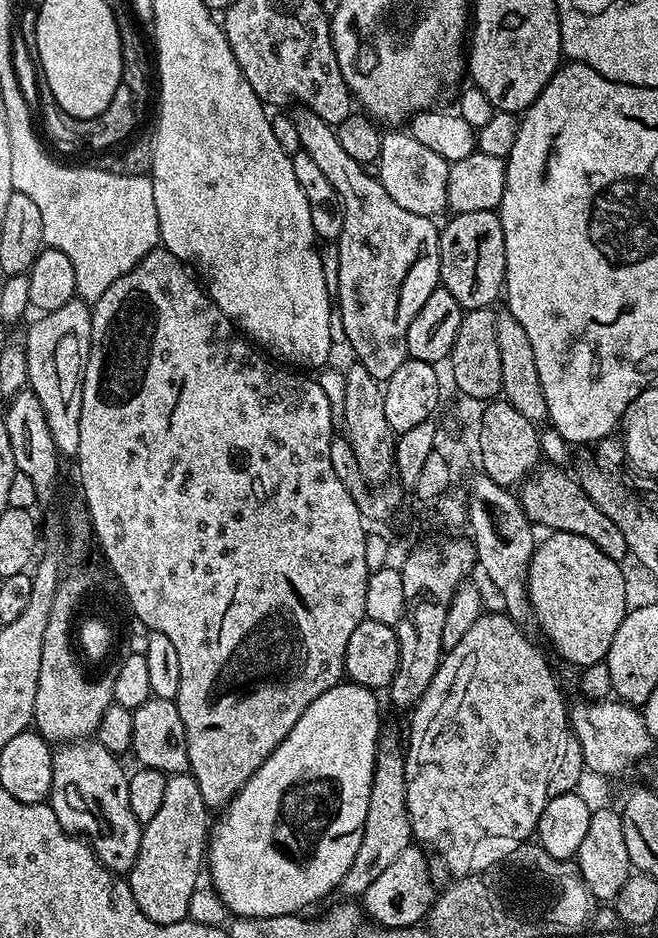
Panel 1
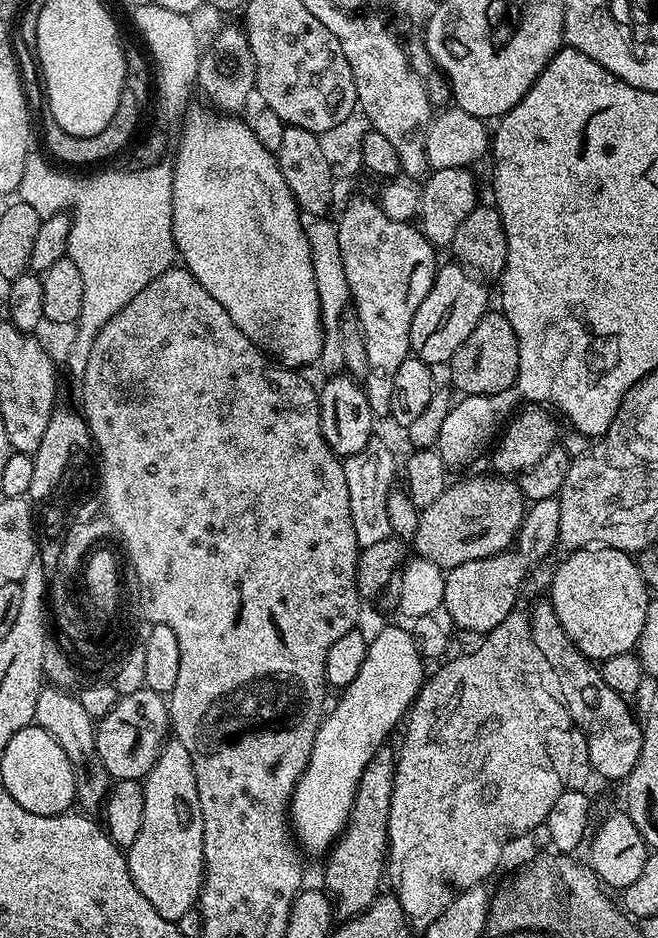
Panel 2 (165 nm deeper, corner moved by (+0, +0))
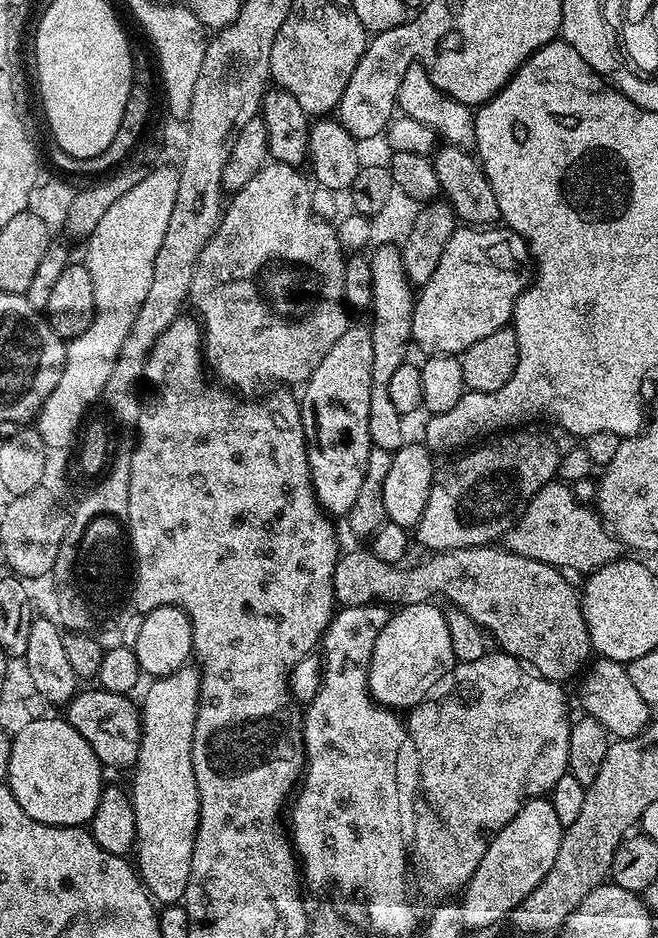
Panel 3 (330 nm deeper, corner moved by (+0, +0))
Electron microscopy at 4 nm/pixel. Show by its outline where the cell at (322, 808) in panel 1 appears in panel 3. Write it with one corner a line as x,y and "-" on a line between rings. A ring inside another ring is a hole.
432,602
397,607
382,626
374,642
368,669
368,689
377,704
393,710
411,710
453,666
456,656
451,646
450,626
445,613

